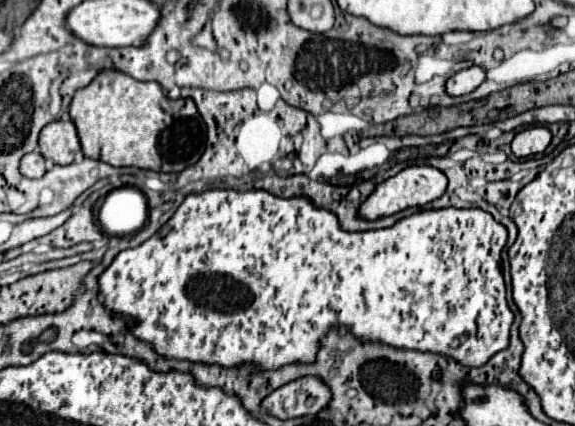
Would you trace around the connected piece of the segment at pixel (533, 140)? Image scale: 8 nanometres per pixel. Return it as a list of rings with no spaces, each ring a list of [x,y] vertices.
[[[536,125],[536,127],[528,127],[520,133],[516,133],[516,137],[512,139],[512,153],[516,157],[528,157],[528,155],[536,155],[536,153],[542,153],[552,141],[552,133],[542,127],[542,125]]]

